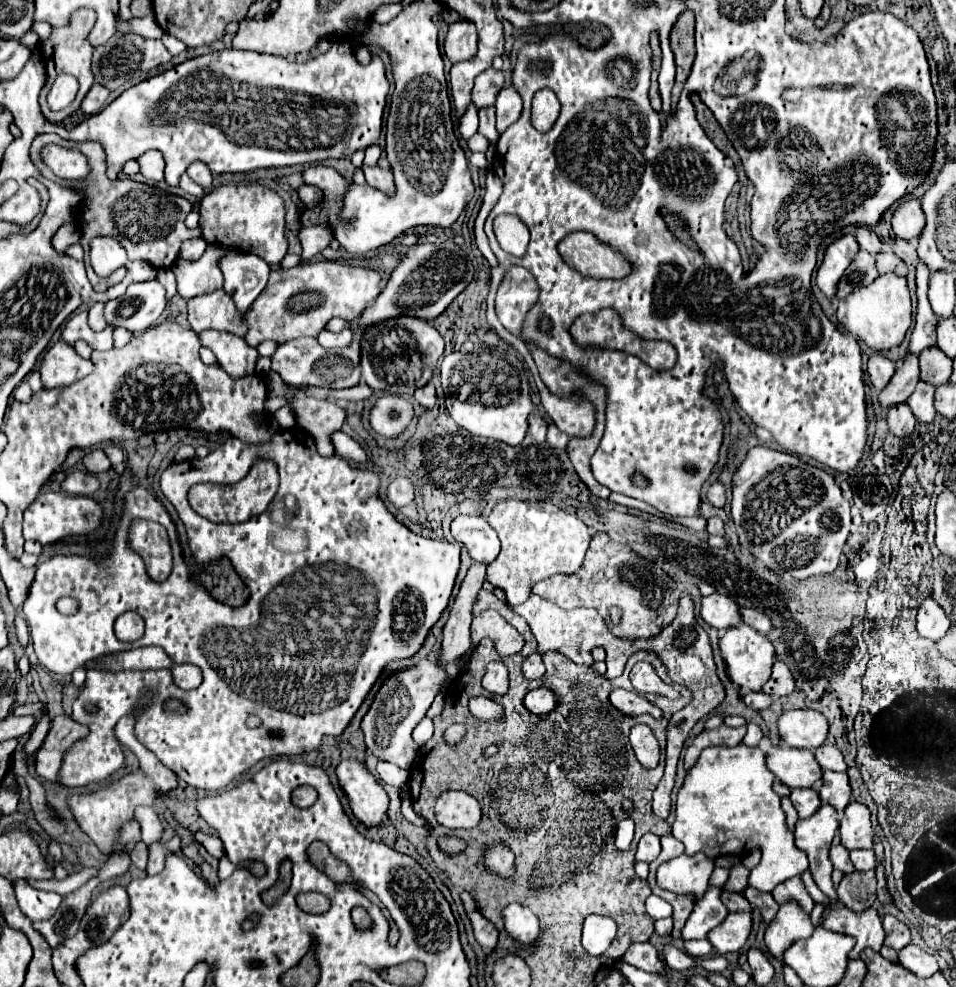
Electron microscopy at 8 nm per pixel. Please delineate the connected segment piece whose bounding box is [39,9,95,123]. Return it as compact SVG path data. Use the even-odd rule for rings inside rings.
M81 9L81 11L75 11L75 13L73 13L73 19L69 19L69 25L65 25L65 27L53 27L51 37L39 39L39 49L41 49L43 59L45 59L45 65L47 65L47 81L45 81L45 87L43 87L41 93L39 93L39 105L41 105L41 111L43 111L43 115L47 117L49 123L61 123L61 119L69 117L69 115L81 105L83 97L87 95L87 91L89 91L91 85L93 85L93 73L91 73L93 47L91 47L91 43L87 41L87 35L89 35L93 23L95 23L93 11ZM59 73L75 75L77 81L79 81L79 93L77 93L77 99L75 99L67 109L63 109L63 111L51 111L51 109L47 107L47 103L45 103L45 99L47 99L47 93L49 93L51 85L53 85L53 81L55 81L55 77L57 77Z

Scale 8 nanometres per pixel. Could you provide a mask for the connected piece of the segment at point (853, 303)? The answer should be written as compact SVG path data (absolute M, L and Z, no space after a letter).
M887 273L877 277L877 281L873 281L871 285L853 291L853 295L839 301L837 319L851 335L859 337L867 347L875 351L887 351L891 347L897 347L911 327L911 299L905 277Z

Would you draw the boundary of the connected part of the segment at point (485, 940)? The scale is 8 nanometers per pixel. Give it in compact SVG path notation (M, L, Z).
M469 911L467 917L469 917L469 921L471 921L473 935L475 935L477 943L483 947L485 953L491 953L491 947L495 947L495 943L497 943L499 931L497 931L491 923L487 923L487 921L485 921L479 913L475 913L475 911Z

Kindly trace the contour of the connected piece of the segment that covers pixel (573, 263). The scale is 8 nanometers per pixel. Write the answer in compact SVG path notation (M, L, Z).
M585 231L569 233L558 244L558 251L564 261L582 275L616 280L631 272L631 264L625 255Z

